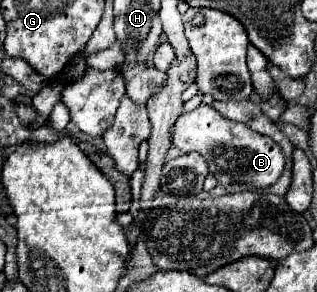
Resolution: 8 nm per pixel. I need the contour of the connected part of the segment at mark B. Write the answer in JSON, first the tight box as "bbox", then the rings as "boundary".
{"bbox":[172,105,284,187],"boundary":[[[200,105],[194,111],[184,111],[174,123],[172,143],[182,153],[198,151],[202,157],[206,157],[212,175],[224,185],[238,181],[254,187],[268,187],[278,181],[284,169],[284,155],[270,137],[264,137],[242,123],[222,117],[210,105]]]}

